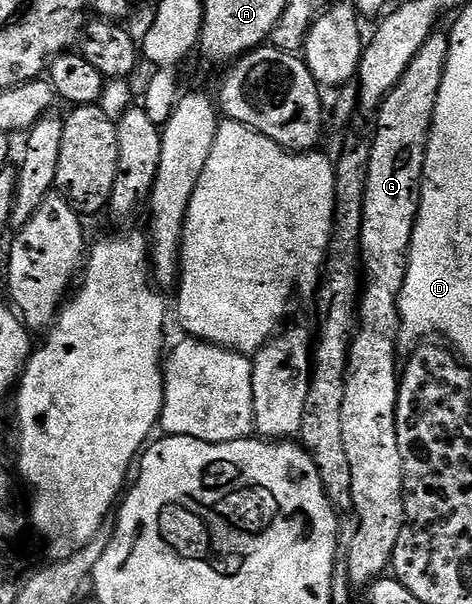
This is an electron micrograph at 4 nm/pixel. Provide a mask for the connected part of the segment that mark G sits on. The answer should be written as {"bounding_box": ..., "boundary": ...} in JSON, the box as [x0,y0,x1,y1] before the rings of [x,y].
{"bounding_box":[341,32,451,587],"boundary":[[[436,32],[421,44],[413,64],[405,68],[398,84],[385,96],[375,118],[375,134],[371,138],[369,176],[365,180],[363,223],[359,237],[361,255],[361,293],[357,307],[357,329],[351,339],[351,354],[347,358],[345,404],[341,404],[341,437],[345,440],[345,456],[349,458],[351,473],[351,510],[359,527],[351,538],[351,547],[345,550],[349,576],[356,587],[366,587],[390,567],[393,548],[404,524],[403,473],[401,456],[397,452],[395,413],[399,395],[400,363],[395,363],[395,337],[399,334],[401,295],[407,279],[407,259],[411,257],[413,228],[419,215],[419,198],[423,195],[423,169],[427,159],[427,145],[431,135],[431,121],[441,92],[441,80],[451,51],[451,40],[446,33]]]}

